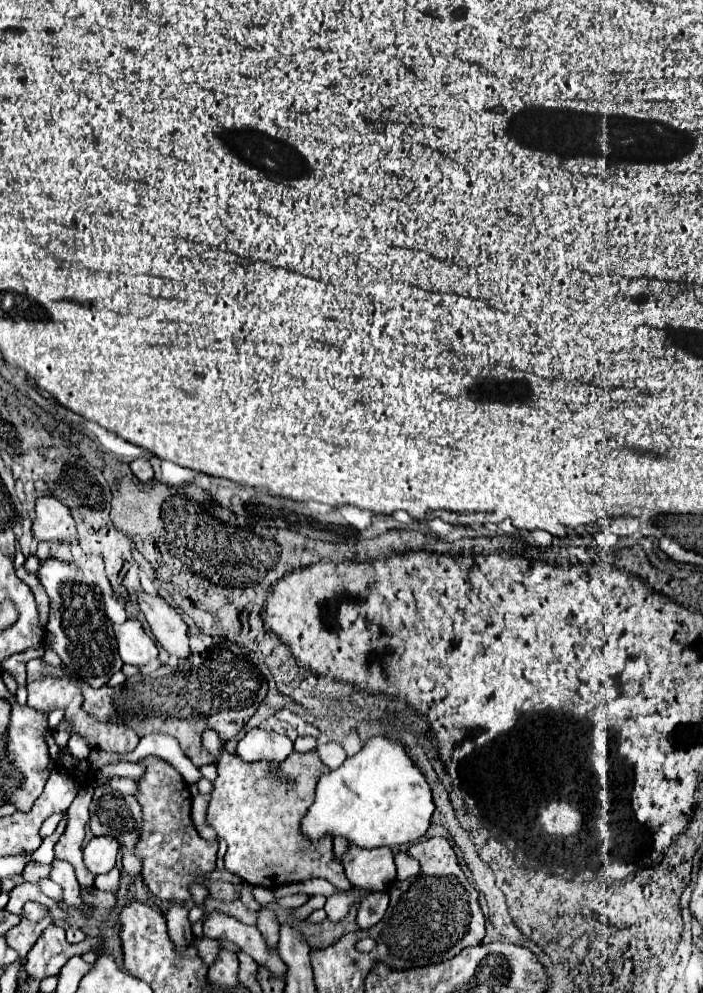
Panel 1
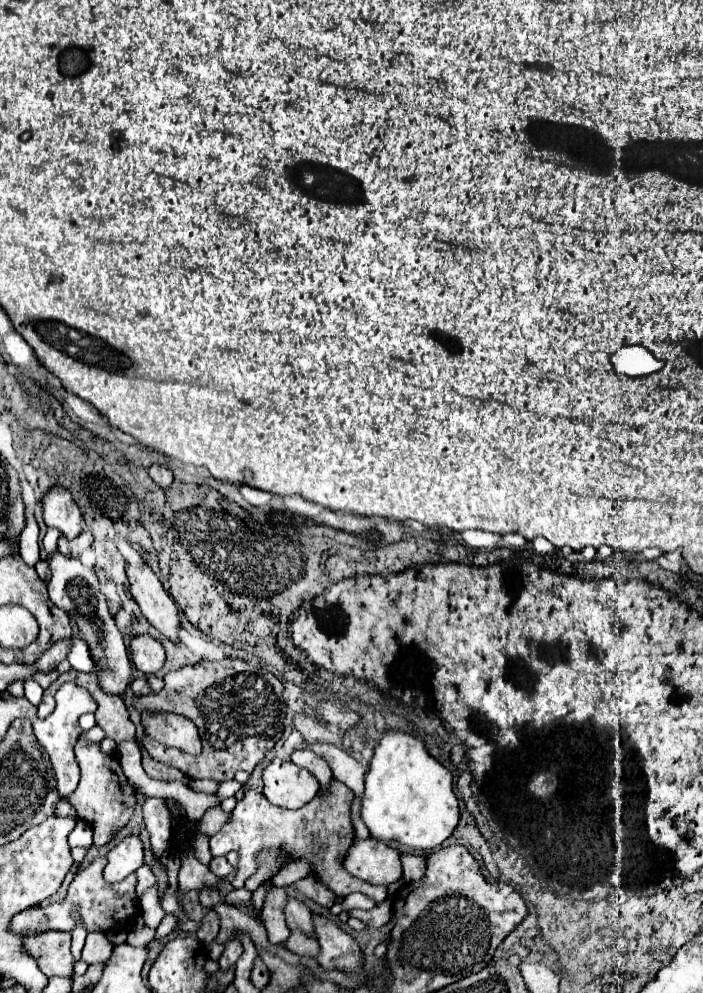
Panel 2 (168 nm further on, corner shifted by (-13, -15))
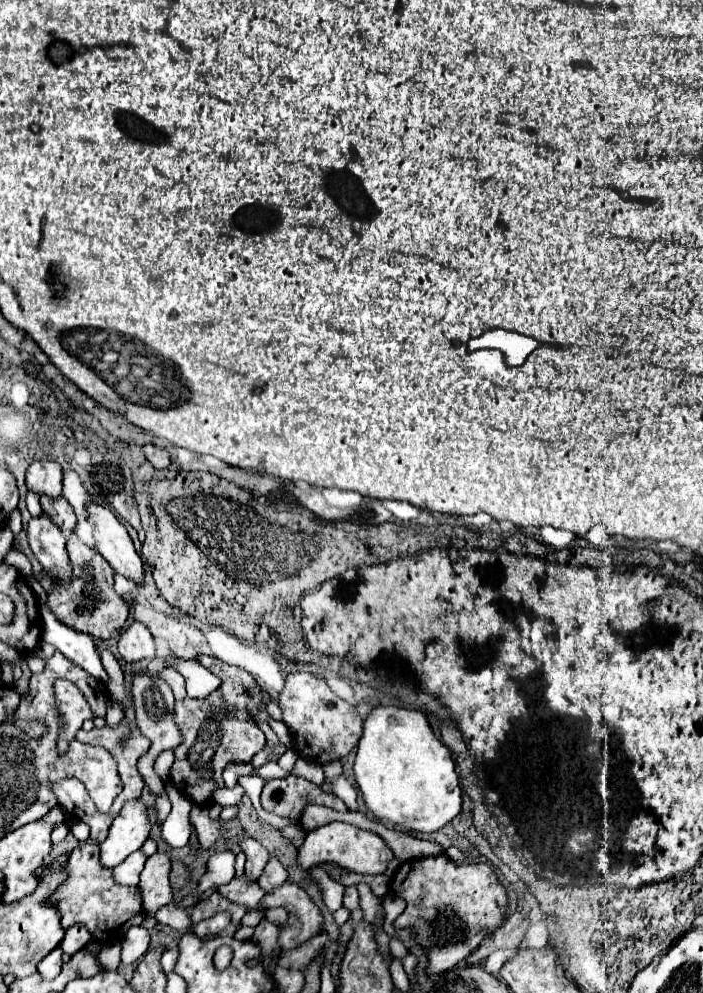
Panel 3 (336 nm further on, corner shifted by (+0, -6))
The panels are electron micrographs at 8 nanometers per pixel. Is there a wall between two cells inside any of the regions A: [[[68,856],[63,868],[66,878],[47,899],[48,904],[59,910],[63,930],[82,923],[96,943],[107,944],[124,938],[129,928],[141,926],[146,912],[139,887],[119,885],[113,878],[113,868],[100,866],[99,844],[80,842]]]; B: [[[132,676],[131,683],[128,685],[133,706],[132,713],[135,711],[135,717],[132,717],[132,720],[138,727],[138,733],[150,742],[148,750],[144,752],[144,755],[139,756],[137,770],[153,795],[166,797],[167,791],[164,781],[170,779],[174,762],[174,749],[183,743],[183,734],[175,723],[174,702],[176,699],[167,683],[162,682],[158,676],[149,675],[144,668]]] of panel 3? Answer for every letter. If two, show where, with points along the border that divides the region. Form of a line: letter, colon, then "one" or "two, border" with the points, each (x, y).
A: one
B: two, border (173, 750), (163, 750), (154, 760), (154, 771), (163, 781)

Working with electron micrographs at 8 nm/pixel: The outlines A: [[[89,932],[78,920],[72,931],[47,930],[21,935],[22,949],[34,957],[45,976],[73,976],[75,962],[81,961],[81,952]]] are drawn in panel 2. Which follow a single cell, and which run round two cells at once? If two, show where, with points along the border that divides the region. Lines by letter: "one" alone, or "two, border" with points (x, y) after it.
A: two, border (71, 931), (70, 952), (74, 963)

